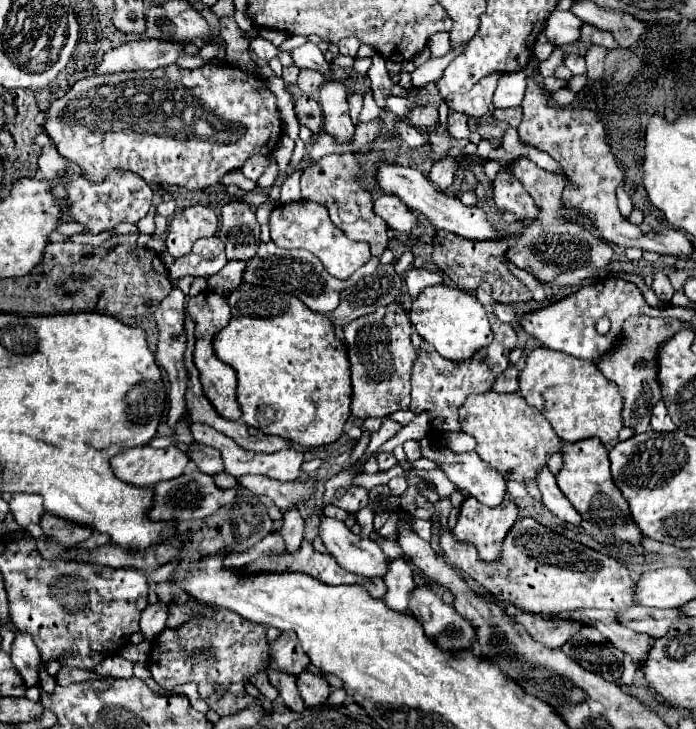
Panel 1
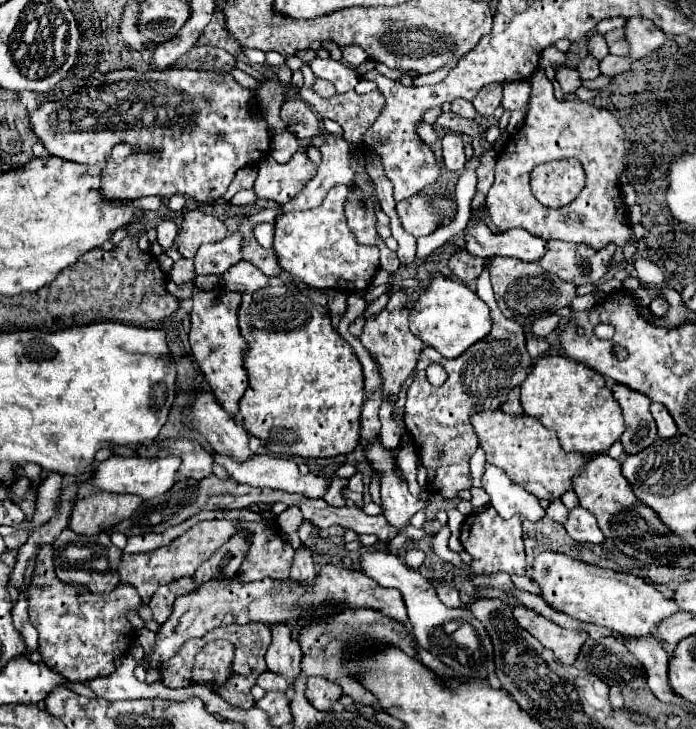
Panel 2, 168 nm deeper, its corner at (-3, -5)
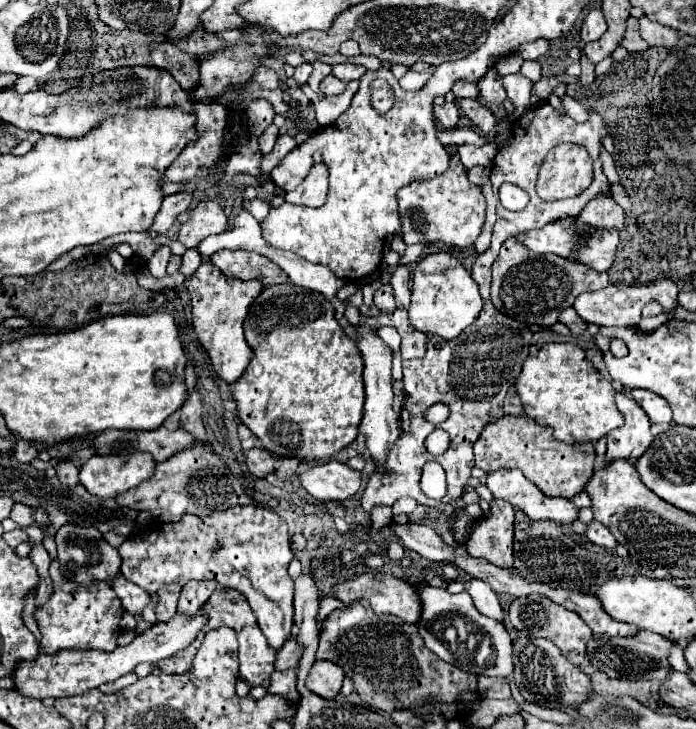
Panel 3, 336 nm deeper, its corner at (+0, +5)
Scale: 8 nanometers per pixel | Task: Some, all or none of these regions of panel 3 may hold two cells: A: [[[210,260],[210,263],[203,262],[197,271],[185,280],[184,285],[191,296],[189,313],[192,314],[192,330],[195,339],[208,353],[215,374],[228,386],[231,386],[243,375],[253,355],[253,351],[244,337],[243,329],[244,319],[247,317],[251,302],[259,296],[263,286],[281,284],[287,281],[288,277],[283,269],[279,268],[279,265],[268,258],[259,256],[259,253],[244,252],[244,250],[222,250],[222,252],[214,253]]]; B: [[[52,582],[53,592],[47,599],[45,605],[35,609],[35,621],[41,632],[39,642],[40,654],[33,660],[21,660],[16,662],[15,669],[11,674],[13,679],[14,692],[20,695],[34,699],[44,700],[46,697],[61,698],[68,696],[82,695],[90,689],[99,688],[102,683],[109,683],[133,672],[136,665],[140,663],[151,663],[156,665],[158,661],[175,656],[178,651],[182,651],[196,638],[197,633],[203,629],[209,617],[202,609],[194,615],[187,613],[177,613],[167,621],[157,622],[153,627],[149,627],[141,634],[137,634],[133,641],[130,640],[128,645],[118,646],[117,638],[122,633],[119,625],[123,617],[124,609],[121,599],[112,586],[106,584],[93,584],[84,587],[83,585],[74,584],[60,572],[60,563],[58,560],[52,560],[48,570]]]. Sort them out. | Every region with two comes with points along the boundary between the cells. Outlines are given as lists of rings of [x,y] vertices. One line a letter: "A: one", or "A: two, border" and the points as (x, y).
A: two, border (210, 262), (228, 276), (242, 280), (256, 279), (264, 285)
B: two, border (117, 645), (113, 650), (109, 651), (100, 649), (60, 649), (57, 652), (40, 654)

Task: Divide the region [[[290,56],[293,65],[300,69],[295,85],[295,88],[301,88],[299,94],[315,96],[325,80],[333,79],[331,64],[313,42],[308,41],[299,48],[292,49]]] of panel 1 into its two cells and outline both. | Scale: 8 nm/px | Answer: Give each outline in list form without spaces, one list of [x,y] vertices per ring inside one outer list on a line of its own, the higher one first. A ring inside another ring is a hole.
[[[308,41],[299,48],[294,48],[290,52],[293,65],[299,69],[310,69],[319,71],[324,74],[325,80],[333,79],[331,76],[331,68],[324,54],[313,42]]]
[[[300,69],[295,88],[301,88],[299,94],[315,96],[324,81],[324,74],[320,74],[319,71]]]

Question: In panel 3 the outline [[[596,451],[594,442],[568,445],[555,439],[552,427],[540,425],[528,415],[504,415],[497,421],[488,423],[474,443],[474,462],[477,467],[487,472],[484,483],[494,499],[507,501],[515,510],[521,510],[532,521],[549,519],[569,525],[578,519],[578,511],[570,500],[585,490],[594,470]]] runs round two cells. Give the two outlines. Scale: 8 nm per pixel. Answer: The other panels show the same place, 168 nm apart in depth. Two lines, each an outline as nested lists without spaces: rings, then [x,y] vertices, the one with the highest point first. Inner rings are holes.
[[[504,415],[497,421],[488,423],[474,443],[474,462],[487,474],[502,467],[517,468],[525,478],[539,488],[545,495],[551,497],[571,498],[585,490],[594,470],[596,451],[594,442],[575,443],[568,445],[555,439],[552,427],[540,425],[528,415]]]
[[[502,467],[496,469],[496,471],[487,474],[484,484],[489,488],[489,491],[491,491],[494,499],[507,501],[515,510],[521,510],[522,513],[532,521],[549,519],[560,524],[569,525],[575,519],[578,519],[578,511],[580,509],[569,501],[570,498],[545,495],[545,493],[539,490],[529,479],[525,478],[525,475],[517,468]]]

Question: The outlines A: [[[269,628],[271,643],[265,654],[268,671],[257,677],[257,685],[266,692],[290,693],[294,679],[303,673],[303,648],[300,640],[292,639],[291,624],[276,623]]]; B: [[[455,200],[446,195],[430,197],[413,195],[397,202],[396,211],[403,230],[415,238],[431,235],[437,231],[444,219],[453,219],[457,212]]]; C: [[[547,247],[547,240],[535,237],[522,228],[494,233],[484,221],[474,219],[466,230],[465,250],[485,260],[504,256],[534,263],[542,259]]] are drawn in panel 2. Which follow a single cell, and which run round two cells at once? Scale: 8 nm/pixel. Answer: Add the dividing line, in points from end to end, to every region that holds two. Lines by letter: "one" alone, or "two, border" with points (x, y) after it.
A: two, border (268, 670), (280, 674), (291, 685)
B: one
C: one

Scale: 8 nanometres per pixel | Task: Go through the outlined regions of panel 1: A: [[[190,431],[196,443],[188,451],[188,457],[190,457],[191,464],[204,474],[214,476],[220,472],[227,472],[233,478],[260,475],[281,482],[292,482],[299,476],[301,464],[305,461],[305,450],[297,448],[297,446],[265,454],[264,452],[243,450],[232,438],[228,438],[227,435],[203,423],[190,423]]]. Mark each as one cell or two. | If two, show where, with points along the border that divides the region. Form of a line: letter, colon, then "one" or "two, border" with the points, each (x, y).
A: two, border (196, 443), (214, 447), (222, 459), (224, 471)

